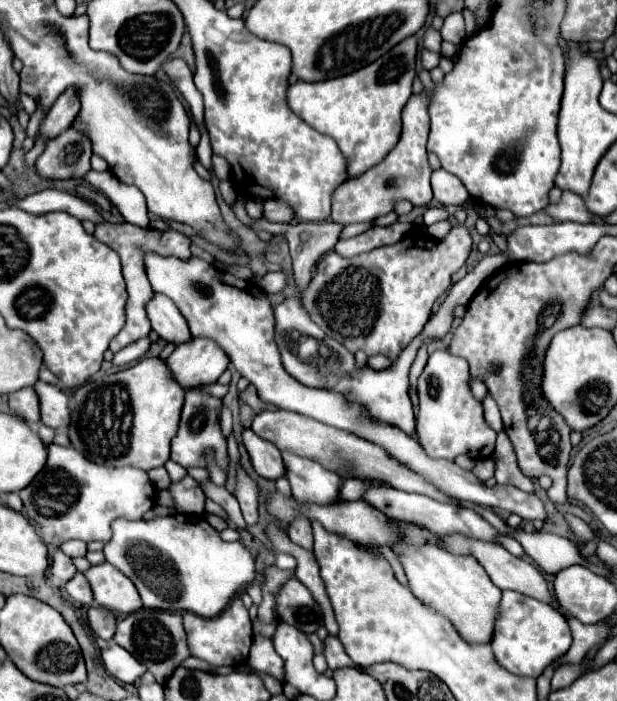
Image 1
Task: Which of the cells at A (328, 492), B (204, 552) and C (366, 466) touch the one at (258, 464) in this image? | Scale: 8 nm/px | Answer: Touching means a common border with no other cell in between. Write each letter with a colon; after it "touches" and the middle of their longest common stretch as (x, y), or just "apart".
A: touches (283, 463)
B: apart
C: touches (265, 439)

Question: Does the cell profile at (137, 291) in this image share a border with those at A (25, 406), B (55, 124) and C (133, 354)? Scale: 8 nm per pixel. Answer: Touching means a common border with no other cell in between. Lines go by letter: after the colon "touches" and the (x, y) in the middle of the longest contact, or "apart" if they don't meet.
A: apart
B: apart
C: touches (131, 342)

